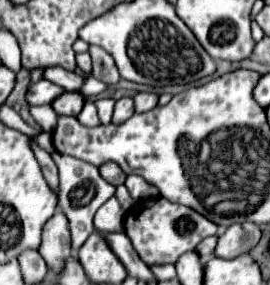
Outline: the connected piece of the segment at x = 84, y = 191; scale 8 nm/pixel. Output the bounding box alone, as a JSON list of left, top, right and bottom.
[52,153,116,255]

